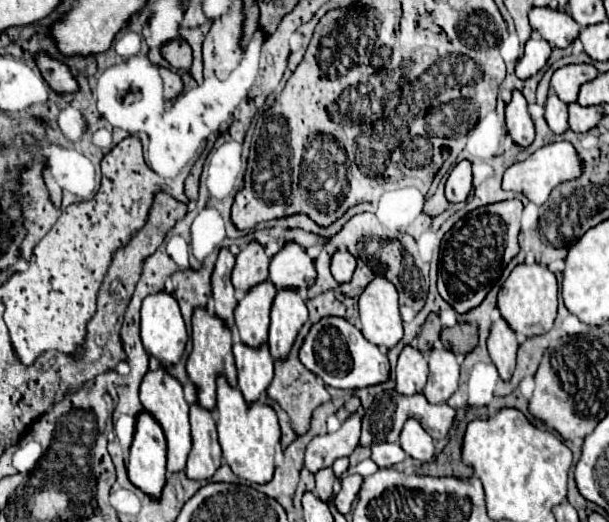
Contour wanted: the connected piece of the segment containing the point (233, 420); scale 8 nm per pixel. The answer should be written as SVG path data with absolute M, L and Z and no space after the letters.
M219 378L217 384L217 412L215 418L219 422L219 444L223 450L223 460L229 464L237 478L243 478L253 484L267 484L275 472L275 452L281 440L277 416L271 406L255 402L247 404L239 388L231 388L225 378Z

